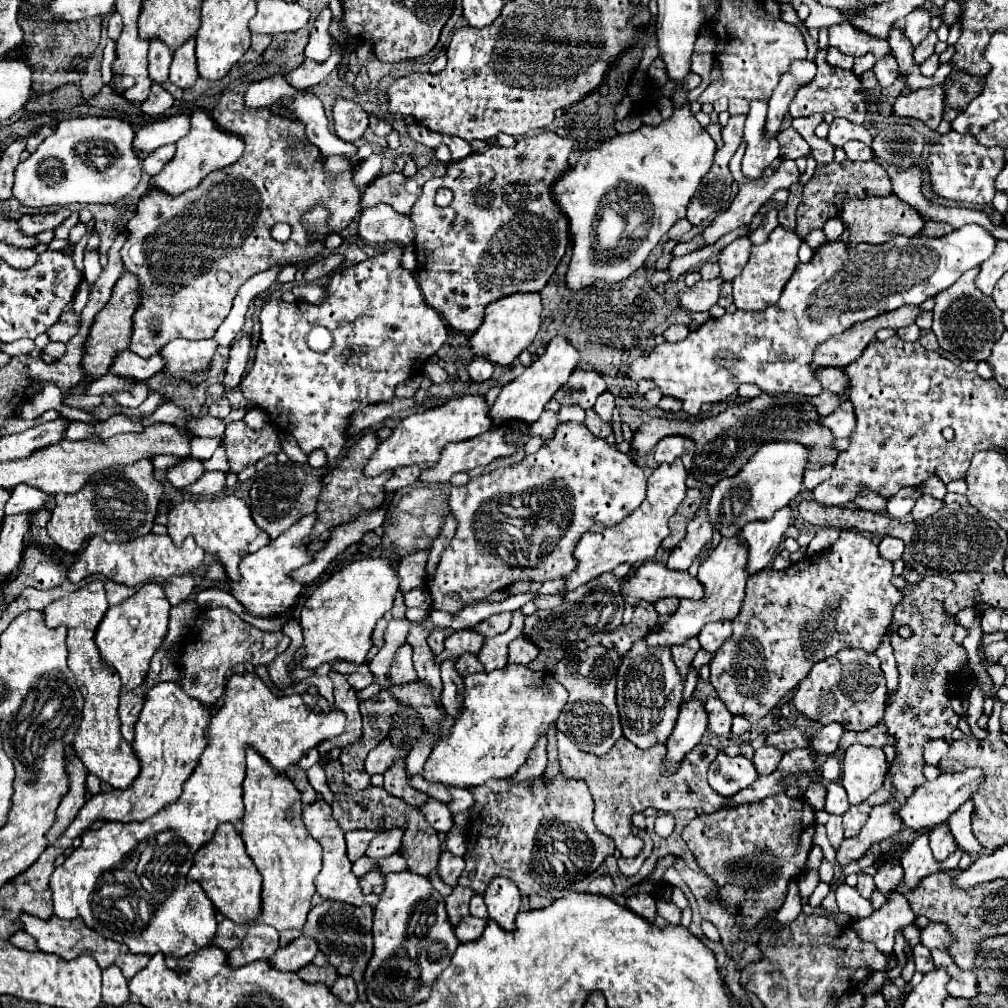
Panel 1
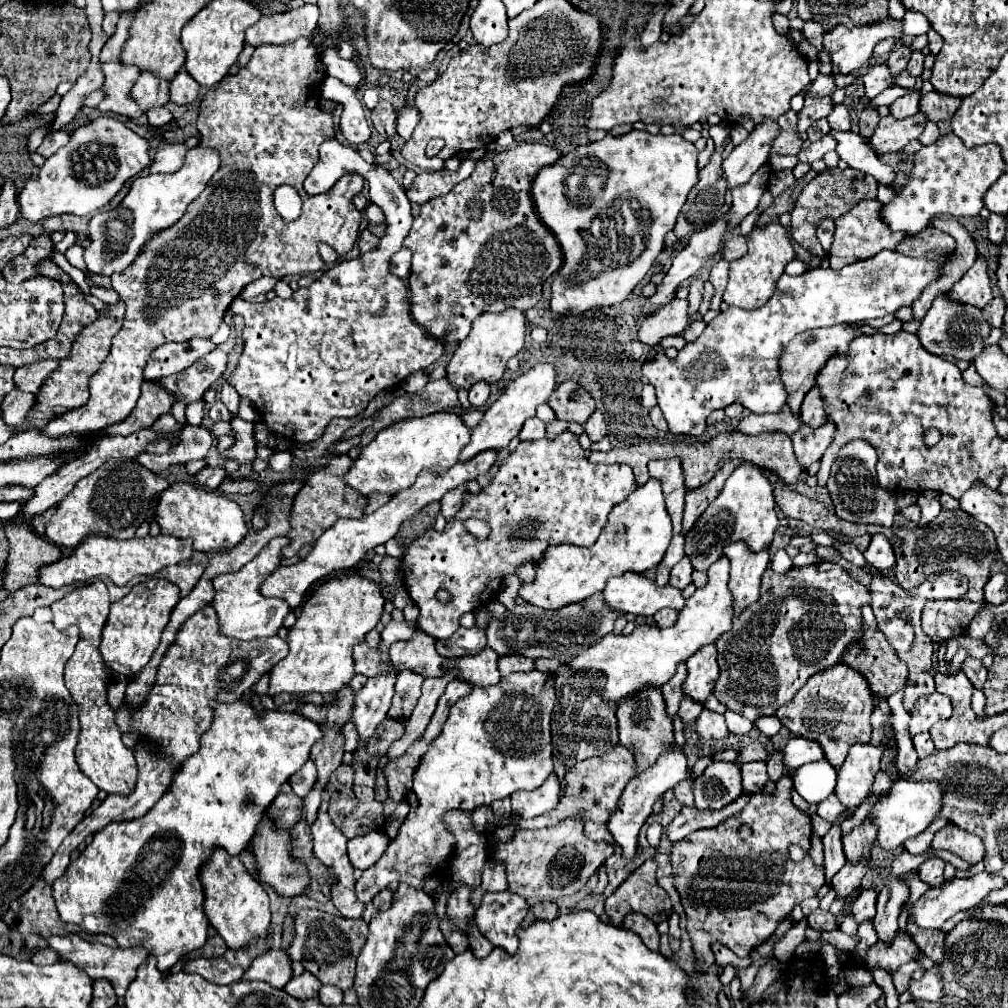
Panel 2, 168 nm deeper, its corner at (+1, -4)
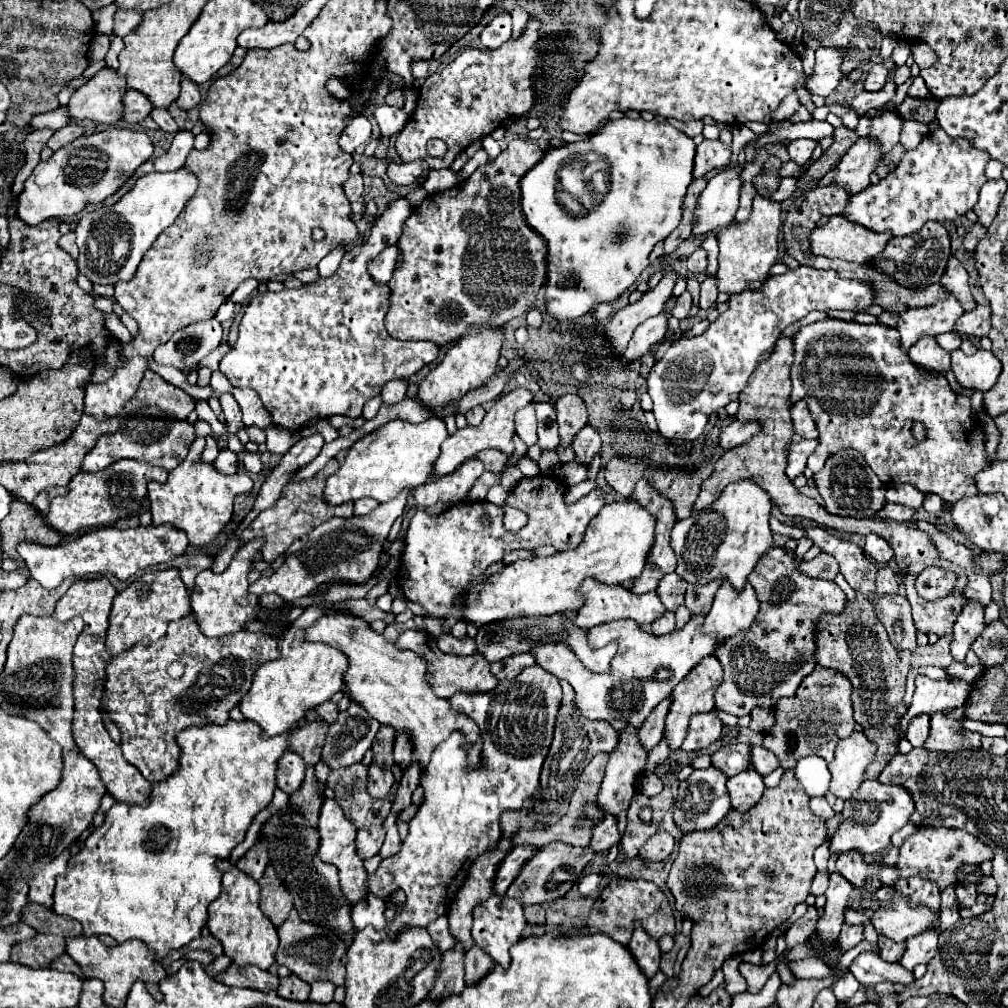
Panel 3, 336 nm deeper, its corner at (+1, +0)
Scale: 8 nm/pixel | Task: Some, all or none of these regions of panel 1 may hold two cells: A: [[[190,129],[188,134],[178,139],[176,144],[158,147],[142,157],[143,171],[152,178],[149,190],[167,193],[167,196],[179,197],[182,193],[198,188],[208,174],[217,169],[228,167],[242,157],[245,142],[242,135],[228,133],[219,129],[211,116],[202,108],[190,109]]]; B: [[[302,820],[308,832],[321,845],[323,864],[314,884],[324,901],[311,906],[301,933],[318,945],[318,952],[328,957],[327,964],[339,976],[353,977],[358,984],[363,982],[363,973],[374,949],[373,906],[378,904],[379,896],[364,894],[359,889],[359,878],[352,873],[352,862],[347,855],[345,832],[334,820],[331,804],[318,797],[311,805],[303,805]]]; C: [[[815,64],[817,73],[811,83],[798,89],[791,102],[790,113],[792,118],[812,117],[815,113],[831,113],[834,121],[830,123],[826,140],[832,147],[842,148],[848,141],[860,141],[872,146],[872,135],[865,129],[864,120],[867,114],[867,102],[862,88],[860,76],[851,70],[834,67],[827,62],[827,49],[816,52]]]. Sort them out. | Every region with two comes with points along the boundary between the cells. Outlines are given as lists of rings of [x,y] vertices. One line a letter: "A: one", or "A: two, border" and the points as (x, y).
A: two, border (176, 144), (174, 154), (152, 177)
B: two, border (324, 900), (331, 898), (354, 906), (365, 903), (372, 906)
C: two, border (834, 117), (841, 116), (852, 122), (862, 124)

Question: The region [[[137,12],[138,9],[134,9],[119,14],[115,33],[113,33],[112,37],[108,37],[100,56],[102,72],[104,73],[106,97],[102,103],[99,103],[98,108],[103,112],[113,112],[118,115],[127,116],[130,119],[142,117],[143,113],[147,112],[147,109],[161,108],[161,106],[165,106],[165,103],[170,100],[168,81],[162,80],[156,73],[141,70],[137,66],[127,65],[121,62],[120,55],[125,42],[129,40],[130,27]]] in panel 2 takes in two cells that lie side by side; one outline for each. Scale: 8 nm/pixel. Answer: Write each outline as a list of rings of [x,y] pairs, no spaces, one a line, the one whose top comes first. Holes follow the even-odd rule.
[[[134,9],[119,14],[115,33],[113,33],[112,37],[108,37],[108,40],[105,42],[103,49],[101,50],[100,56],[102,72],[104,73],[104,89],[106,97],[102,103],[99,103],[98,108],[103,112],[113,112],[118,115],[127,116],[127,118],[130,119],[142,117],[144,113],[144,109],[141,109],[141,106],[139,106],[137,101],[134,100],[133,94],[131,93],[138,77],[141,76],[142,70],[141,68],[137,68],[137,66],[127,65],[121,62],[120,55],[125,46],[125,42],[129,40],[130,27],[137,12],[138,9]]]
[[[142,70],[131,93],[144,112],[151,108],[161,108],[170,100],[169,82],[148,70]]]

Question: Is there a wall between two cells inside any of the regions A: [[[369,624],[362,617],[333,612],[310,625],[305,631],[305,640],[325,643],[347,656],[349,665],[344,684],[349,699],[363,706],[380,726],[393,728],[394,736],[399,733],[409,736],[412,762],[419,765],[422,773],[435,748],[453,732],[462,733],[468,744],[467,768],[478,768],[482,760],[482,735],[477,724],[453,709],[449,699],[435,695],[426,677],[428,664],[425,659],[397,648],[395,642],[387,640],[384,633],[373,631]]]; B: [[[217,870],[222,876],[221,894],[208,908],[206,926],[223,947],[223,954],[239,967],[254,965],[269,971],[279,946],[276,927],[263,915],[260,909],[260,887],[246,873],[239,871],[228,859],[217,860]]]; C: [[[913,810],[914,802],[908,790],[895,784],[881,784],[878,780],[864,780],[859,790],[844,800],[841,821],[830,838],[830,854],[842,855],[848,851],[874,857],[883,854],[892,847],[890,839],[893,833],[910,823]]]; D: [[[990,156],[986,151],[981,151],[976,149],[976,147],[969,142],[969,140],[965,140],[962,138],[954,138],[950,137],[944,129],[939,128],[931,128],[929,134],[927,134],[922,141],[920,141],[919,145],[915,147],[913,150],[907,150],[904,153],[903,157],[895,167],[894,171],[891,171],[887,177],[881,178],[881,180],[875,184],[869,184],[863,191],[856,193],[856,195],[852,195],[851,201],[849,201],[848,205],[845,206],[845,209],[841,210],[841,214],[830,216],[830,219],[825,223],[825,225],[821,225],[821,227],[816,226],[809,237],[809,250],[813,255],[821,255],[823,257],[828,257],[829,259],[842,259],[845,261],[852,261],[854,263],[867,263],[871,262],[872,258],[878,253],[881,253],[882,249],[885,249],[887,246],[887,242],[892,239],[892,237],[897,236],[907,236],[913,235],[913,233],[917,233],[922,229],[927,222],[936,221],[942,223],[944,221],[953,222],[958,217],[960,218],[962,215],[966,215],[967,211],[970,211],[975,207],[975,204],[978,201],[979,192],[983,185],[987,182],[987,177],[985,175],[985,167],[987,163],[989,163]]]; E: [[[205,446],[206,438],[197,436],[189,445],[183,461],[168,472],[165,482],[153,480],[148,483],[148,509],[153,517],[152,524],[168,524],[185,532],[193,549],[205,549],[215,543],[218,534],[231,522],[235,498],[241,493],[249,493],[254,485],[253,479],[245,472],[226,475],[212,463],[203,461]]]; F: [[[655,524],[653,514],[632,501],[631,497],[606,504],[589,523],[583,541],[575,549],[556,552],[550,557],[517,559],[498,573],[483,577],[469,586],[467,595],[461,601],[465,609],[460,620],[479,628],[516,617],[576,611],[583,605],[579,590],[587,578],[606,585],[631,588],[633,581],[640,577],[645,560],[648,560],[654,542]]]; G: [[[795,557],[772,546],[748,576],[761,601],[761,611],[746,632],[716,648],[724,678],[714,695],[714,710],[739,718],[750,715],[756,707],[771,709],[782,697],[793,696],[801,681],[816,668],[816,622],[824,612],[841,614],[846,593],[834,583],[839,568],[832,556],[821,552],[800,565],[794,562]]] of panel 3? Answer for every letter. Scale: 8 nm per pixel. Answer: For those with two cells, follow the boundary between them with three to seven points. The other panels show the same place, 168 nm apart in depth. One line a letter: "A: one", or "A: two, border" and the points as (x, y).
A: one
B: one
C: one
D: two, border (839, 214), (871, 230), (887, 231), (894, 235)
E: one
F: one
G: two, border (800, 565), (797, 569), (807, 576), (833, 581)

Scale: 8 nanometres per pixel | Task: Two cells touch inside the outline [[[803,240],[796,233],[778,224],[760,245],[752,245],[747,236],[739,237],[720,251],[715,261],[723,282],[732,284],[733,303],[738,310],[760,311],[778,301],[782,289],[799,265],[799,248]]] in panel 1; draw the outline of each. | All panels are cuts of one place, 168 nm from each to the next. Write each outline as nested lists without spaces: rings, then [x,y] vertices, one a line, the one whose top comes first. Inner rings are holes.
[[[778,224],[767,237],[767,241],[760,245],[752,245],[750,257],[742,273],[730,282],[733,303],[738,310],[760,311],[771,307],[774,302],[778,301],[784,285],[799,265],[799,248],[802,242],[802,238],[796,233]]]
[[[747,236],[739,237],[720,251],[715,261],[720,268],[720,278],[729,283],[742,273],[750,257],[752,243]]]

